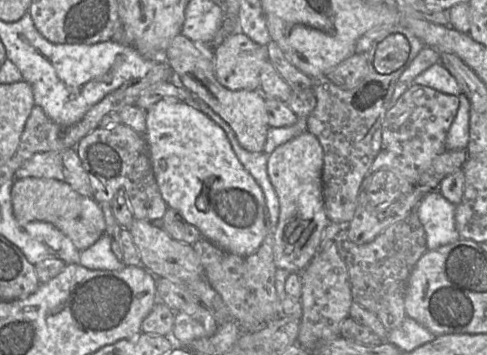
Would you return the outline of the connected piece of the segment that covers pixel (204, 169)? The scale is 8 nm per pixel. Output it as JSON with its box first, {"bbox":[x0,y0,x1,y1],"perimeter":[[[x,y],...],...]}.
{"bbox":[143,99,268,256],"perimeter":[[[165,99],[158,101],[146,109],[146,130],[143,135],[148,145],[150,160],[158,188],[168,208],[175,209],[186,222],[199,229],[203,238],[212,241],[222,249],[241,256],[247,256],[254,253],[268,234],[265,195],[262,188],[238,159],[225,131],[209,116],[202,111],[193,108],[189,104],[178,99]]]}

